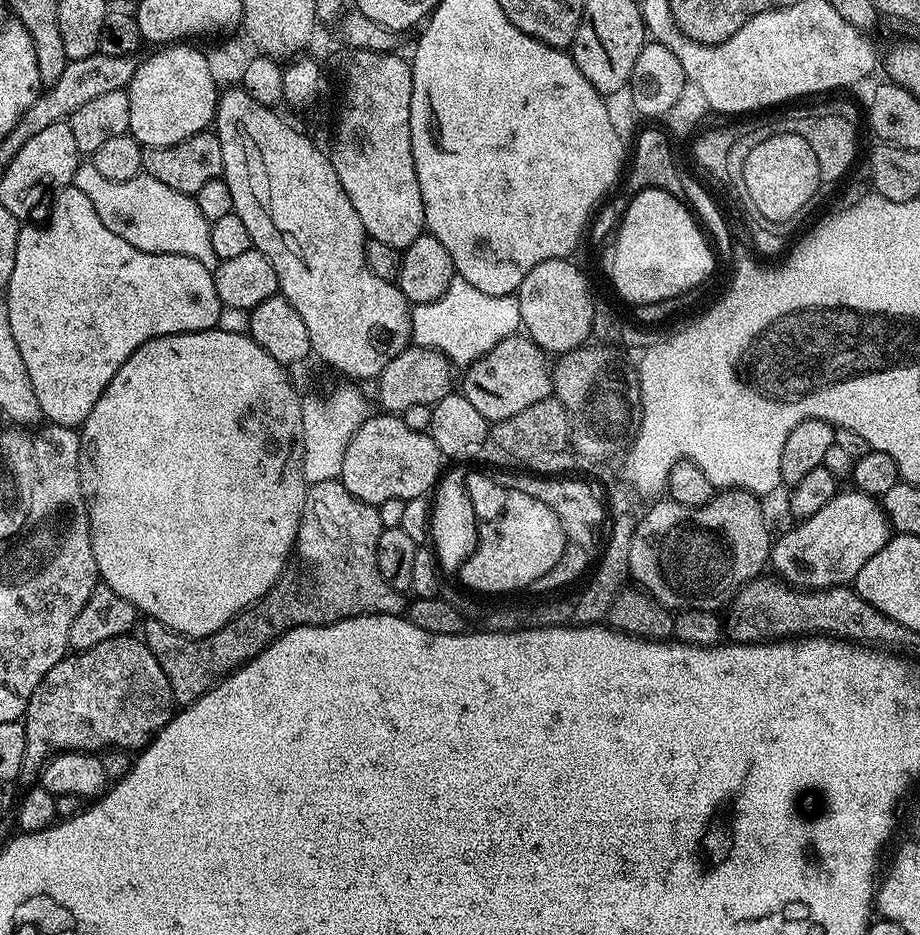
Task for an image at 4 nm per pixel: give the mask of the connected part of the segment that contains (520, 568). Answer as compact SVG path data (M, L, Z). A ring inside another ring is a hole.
M472 470L464 482L476 515L477 544L472 556L459 568L458 577L476 592L528 590L562 556L566 541L558 514L546 502L538 502L538 498L530 498L522 490L510 490L495 475Z

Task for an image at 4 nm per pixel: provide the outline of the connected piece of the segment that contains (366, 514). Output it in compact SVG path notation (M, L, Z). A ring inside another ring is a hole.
M339 479L307 485L295 549L275 586L258 603L239 612L234 619L226 622L226 626L222 626L222 630L209 636L183 636L180 632L170 631L162 622L145 619L144 632L142 631L144 645L148 647L150 654L154 654L154 658L158 658L162 670L166 670L166 678L170 678L170 690L177 705L187 706L202 698L202 694L209 692L229 672L241 668L272 640L292 628L333 624L355 616L401 615L406 608L405 593L395 592L378 574L376 543L383 531L379 507L362 502L354 494L347 492Z

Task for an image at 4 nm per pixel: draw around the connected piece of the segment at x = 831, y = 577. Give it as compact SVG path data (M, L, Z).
M841 491L812 516L805 516L789 532L775 537L770 568L784 584L796 590L823 590L848 586L858 570L882 550L890 535L883 507L864 492Z

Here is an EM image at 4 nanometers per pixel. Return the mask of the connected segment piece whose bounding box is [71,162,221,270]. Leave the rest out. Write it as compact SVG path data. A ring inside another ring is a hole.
M82 162L74 174L71 187L82 190L100 219L100 227L107 232L118 234L129 246L143 252L165 252L174 258L192 256L202 266L215 270L220 259L214 254L214 246L210 243L211 224L202 218L202 210L198 210L195 195L170 190L158 178L141 174L130 178L130 182L110 182L92 165Z

